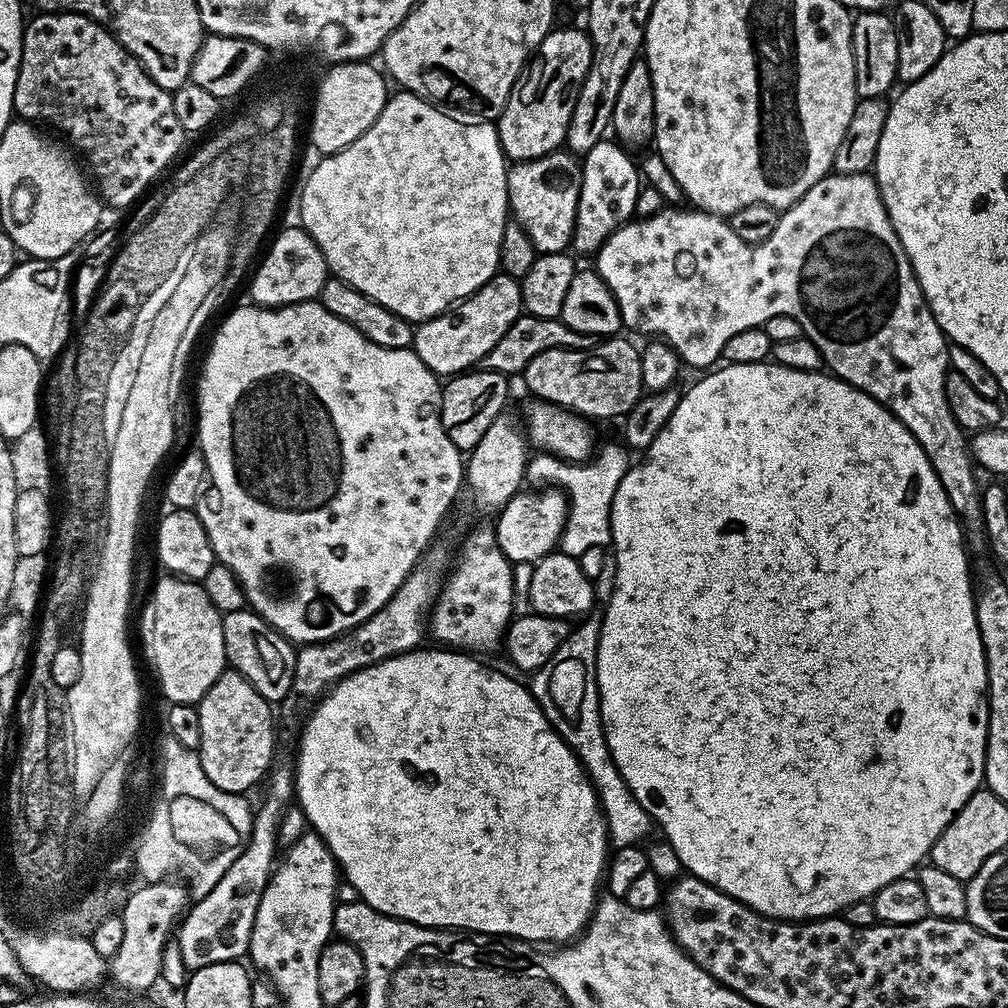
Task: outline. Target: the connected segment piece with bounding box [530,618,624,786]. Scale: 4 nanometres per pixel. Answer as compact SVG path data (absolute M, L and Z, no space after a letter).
M585 619L580 629L569 635L565 644L556 651L537 672L531 673L530 691L540 703L540 709L565 742L575 751L580 765L588 773L593 785L623 785L624 779L614 766L614 758L604 737L604 727L600 721L600 695L596 689L596 647L600 637L600 620Z

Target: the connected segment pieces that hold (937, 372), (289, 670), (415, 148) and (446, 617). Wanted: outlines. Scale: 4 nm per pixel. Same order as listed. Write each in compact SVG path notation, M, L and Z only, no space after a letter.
M833 171L831 174L823 176L818 183L810 186L810 190L806 190L806 194L802 194L802 198L796 204L780 212L778 226L774 226L770 238L766 238L760 244L753 245L738 238L738 234L734 234L731 223L723 216L712 216L709 212L689 210L684 206L666 206L661 212L655 212L652 216L643 218L633 218L621 228L614 230L606 238L606 242L600 247L599 252L595 253L595 260L594 271L600 275L602 282L606 282L610 294L614 294L614 298L618 302L621 325L625 329L629 328L632 332L641 332L646 336L645 338L662 338L677 352L687 367L689 364L692 368L700 368L699 370L711 369L717 363L715 360L719 361L723 357L726 342L730 342L730 338L734 338L734 334L738 334L742 330L761 327L770 318L778 318L778 314L786 314L797 320L804 327L804 335L814 342L814 346L818 346L821 361L830 369L831 375L839 376L847 384L860 388L866 394L870 394L870 398L887 406L900 419L902 426L906 426L910 430L910 434L914 434L914 438L922 446L926 458L930 458L930 466L934 466L934 474L938 474L938 482L942 482L942 490L946 490L946 498L950 498L950 506L960 520L965 537L969 541L980 540L983 537L984 518L980 505L982 484L981 481L976 481L978 468L972 459L969 437L954 418L954 414L950 414L950 406L946 402L946 378L950 371L948 362L950 344L922 294L920 284L916 281L912 264L908 261L906 250L890 222L888 211L880 197L875 175L866 172L842 174Z
M247 607L223 613L222 638L227 663L235 672L242 674L242 678L246 678L246 682L250 682L250 686L254 686L254 690L258 690L264 700L283 701L291 690L294 678L297 649L292 641Z
M403 90L389 95L386 106L378 118L350 146L341 152L325 155L324 160L308 176L304 189L300 192L300 220L304 231L309 232L314 242L322 250L328 263L328 271L335 279L344 280L354 286L362 294L366 294L374 302L394 310L402 318L413 322L423 322L442 315L449 308L468 299L481 286L496 275L500 266L500 247L502 246L502 230L508 225L510 209L508 207L508 170L506 157L500 139L496 133L496 125L492 122L475 122L463 124L451 116L451 111L437 106L431 99L415 96L412 92Z
M491 527L476 528L464 540L460 557L455 557L454 567L449 571L440 596L431 609L430 632L437 636L441 645L452 650L463 650L469 654L484 654L503 641L504 634L514 616L512 591L512 561L506 559L496 541L496 533Z

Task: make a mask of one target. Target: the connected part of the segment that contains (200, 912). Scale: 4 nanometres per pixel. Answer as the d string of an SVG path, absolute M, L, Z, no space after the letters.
M280 761L267 777L266 792L252 819L251 834L243 851L210 893L199 897L185 913L176 930L176 943L187 971L193 972L216 963L243 959L247 953L258 902L274 870L274 852L278 850L278 827L286 807L295 797L295 769L291 761Z

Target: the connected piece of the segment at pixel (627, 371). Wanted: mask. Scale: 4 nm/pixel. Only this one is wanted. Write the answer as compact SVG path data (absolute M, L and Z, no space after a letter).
M605 339L591 350L542 350L542 354L534 354L534 358L530 358L522 373L522 381L532 391L531 395L535 399L557 404L559 408L567 408L579 416L593 421L608 420L611 416L623 418L640 401L645 387L640 361L641 349L637 346L635 348L628 340L620 339Z

